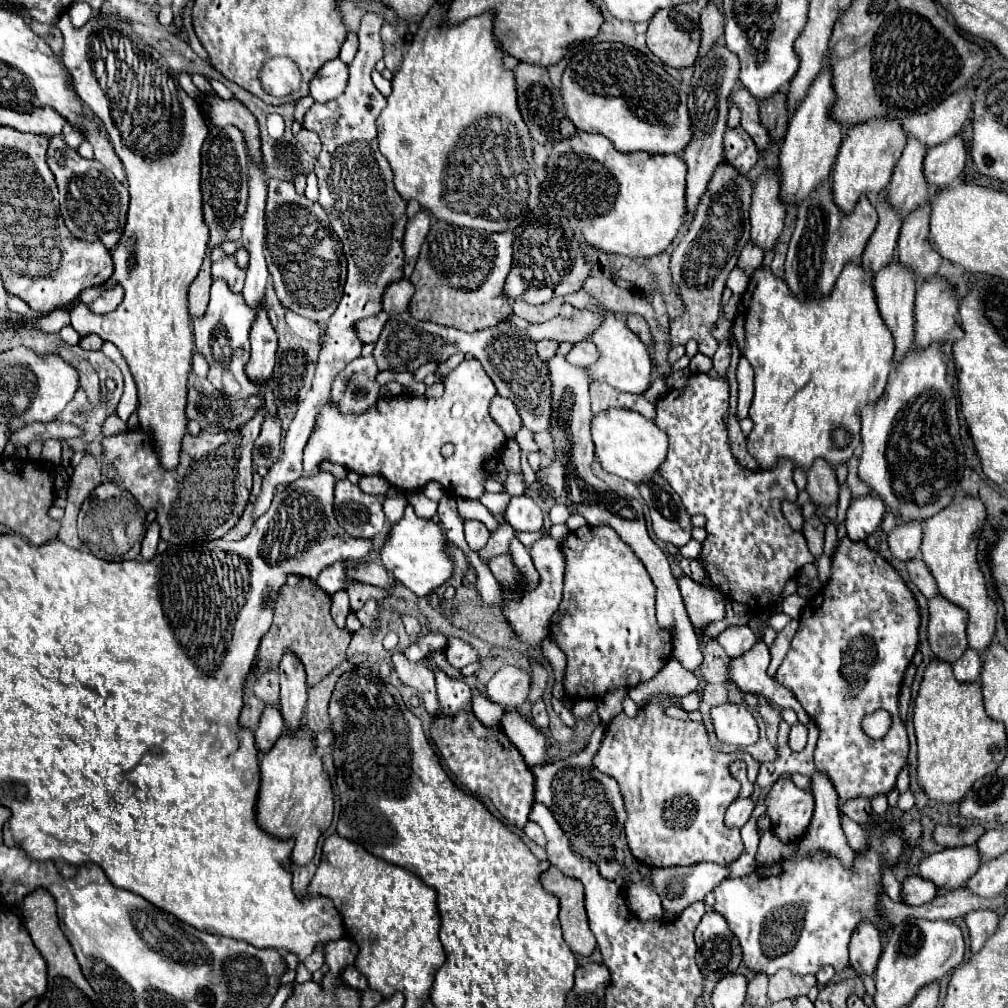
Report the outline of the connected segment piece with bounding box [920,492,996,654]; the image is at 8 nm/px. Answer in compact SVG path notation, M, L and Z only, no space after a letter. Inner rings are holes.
M958 494L956 500L946 506L946 510L940 510L940 514L934 514L924 522L924 538L922 538L922 558L928 564L936 584L938 592L948 598L950 602L962 606L970 614L968 622L968 646L978 650L980 654L988 648L988 644L994 638L994 620L996 620L996 604L988 596L986 580L978 564L978 536L982 532L982 526L986 522L986 508L980 498Z

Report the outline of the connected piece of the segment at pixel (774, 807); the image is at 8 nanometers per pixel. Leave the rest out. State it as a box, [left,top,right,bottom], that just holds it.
[768,778,814,840]

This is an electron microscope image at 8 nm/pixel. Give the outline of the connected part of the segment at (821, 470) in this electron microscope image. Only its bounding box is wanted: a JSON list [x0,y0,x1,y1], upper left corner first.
[806,460,838,506]

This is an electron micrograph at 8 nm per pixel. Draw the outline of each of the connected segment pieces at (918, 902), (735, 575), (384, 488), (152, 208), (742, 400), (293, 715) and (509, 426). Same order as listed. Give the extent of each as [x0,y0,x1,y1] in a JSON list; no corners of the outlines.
[[902,874,936,906],[654,372,814,612],[360,476,390,496],[56,8,208,468],[736,358,754,420],[280,652,306,728],[490,396,522,440]]

